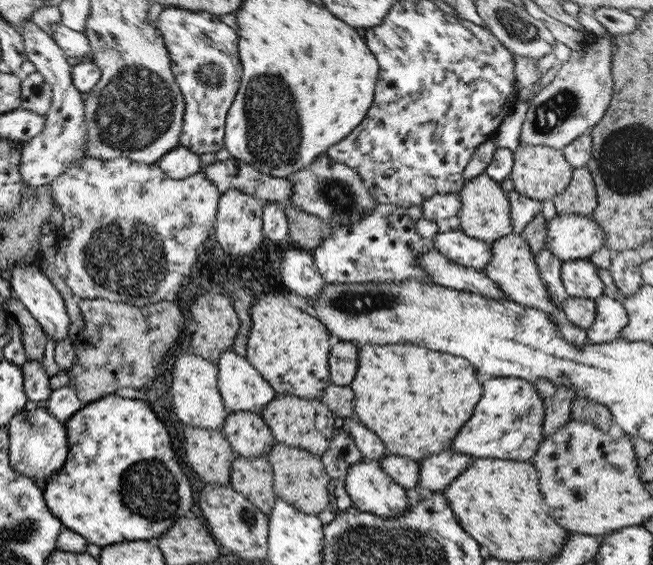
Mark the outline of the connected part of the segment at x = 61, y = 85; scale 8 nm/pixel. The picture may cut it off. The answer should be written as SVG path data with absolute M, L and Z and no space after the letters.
M30 20L22 22L19 30L27 53L27 64L33 65L44 76L52 90L51 106L44 114L44 125L38 135L25 141L21 149L20 177L26 186L49 184L57 174L84 156L86 128L84 125L84 101L80 92L71 84L71 67L62 50L49 34L43 32Z

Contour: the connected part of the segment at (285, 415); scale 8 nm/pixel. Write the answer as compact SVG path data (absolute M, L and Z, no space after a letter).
M275 394L258 413L270 430L275 442L299 447L321 456L338 428L338 419L318 399L304 399L295 395Z

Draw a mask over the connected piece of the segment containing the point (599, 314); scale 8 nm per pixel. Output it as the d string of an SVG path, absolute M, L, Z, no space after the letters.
M599 295L595 298L595 316L585 331L590 344L605 344L619 339L619 332L627 324L627 315L620 300Z

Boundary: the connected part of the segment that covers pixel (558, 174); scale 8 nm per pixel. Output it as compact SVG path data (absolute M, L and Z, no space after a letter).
M527 146L512 155L513 164L508 178L513 183L515 192L523 197L539 200L539 203L552 199L561 193L570 181L572 166L566 161L561 150L548 146Z

